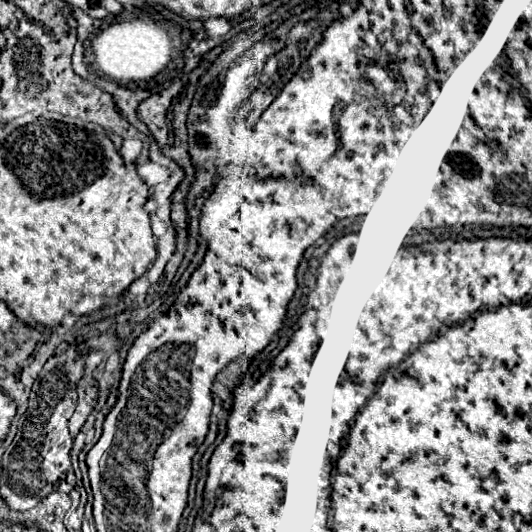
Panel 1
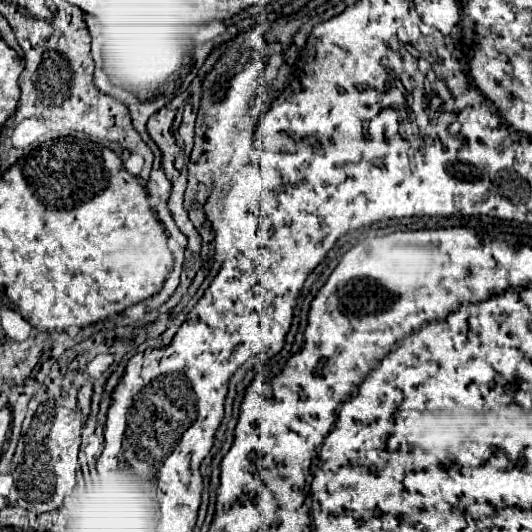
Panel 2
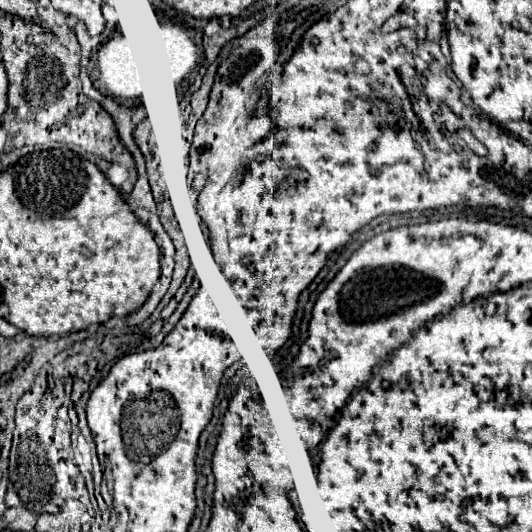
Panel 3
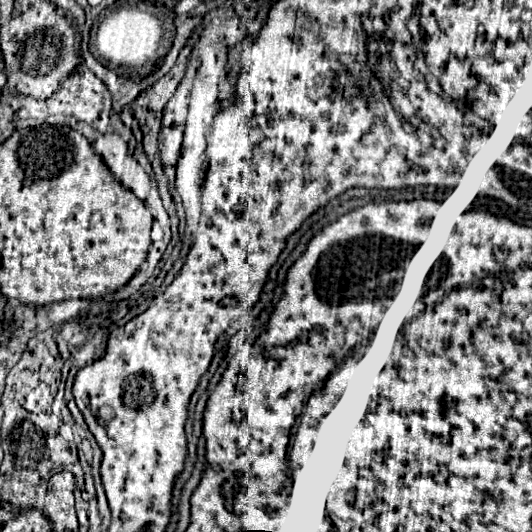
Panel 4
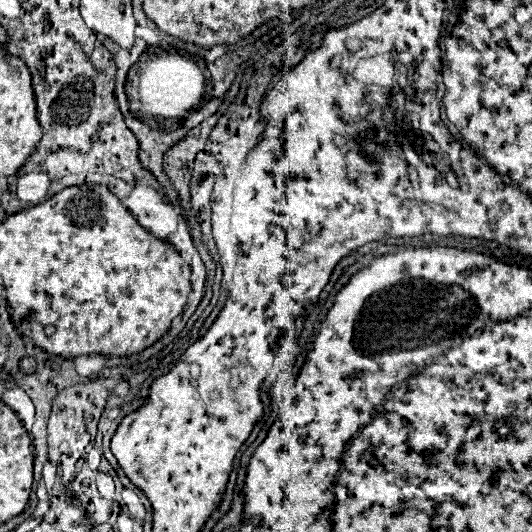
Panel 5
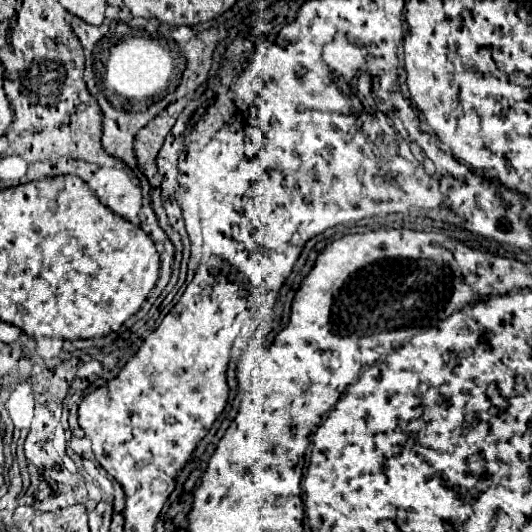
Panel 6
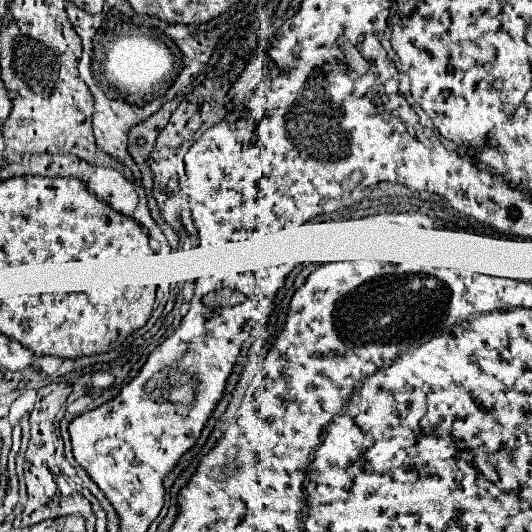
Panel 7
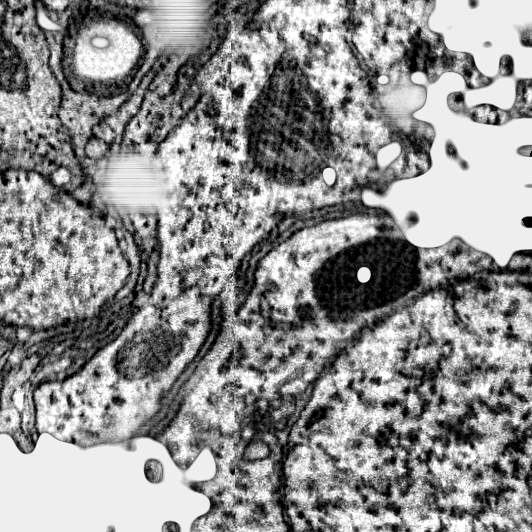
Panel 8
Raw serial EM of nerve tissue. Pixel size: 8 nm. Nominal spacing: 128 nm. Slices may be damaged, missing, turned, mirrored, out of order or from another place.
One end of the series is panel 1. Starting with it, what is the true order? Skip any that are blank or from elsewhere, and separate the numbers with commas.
1, 2, 3, 4, 5, 6, 7, 8

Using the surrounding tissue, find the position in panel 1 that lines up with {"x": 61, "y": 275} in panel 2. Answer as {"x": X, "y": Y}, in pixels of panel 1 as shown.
{"x": 47, "y": 269}

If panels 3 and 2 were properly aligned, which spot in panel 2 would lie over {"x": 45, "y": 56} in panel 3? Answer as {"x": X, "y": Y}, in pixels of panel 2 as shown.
{"x": 55, "y": 52}

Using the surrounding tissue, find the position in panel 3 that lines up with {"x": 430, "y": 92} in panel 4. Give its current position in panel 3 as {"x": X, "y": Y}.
{"x": 450, "y": 116}

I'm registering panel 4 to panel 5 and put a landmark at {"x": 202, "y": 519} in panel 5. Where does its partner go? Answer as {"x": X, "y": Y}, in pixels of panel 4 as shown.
{"x": 160, "y": 468}

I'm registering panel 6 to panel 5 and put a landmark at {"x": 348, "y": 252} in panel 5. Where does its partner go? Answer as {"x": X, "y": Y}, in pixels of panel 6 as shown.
{"x": 320, "y": 232}

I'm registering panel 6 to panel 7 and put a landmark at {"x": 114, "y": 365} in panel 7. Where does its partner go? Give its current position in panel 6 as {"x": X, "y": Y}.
{"x": 114, "y": 350}

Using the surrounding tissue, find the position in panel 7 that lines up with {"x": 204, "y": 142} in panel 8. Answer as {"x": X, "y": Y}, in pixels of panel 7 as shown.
{"x": 233, "y": 152}

